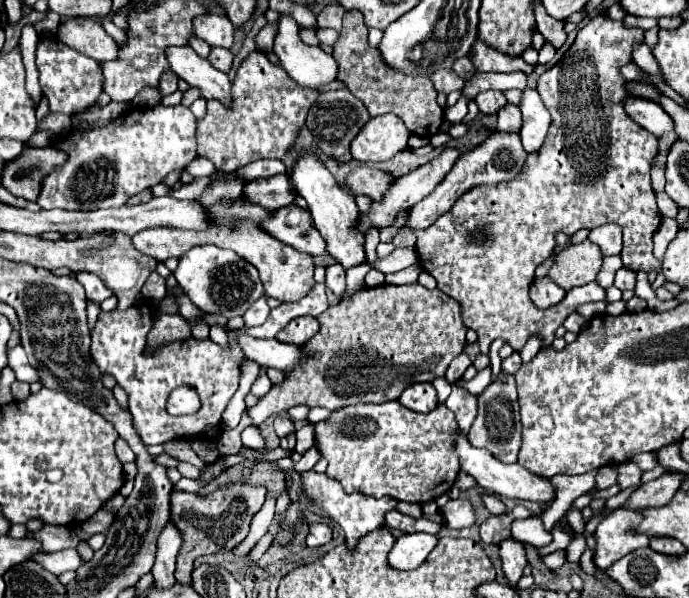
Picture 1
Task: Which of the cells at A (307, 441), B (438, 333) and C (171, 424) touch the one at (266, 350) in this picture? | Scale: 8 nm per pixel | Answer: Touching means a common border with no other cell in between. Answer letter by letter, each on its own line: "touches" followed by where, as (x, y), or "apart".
A: apart
B: touches (295, 363)
C: touches (238, 346)

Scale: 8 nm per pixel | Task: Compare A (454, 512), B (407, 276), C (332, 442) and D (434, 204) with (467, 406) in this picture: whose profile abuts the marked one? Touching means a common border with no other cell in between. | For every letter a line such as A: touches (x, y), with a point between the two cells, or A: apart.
A: apart
B: apart
C: touches (454, 415)
D: apart

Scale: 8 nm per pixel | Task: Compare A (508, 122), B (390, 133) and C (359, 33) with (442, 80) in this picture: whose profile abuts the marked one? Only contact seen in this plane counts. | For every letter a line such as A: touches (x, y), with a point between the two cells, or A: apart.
A: apart
B: apart
C: touches (433, 85)

